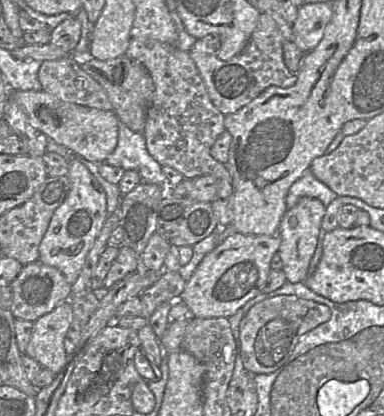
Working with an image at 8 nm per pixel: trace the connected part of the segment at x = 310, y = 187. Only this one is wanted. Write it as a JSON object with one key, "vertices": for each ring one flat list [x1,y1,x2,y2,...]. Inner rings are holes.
{"vertices":[[306,170,289,188,286,196,286,206,293,207,302,197,312,197,320,200,325,206,335,200,338,195,328,186,315,178,310,170]]}

